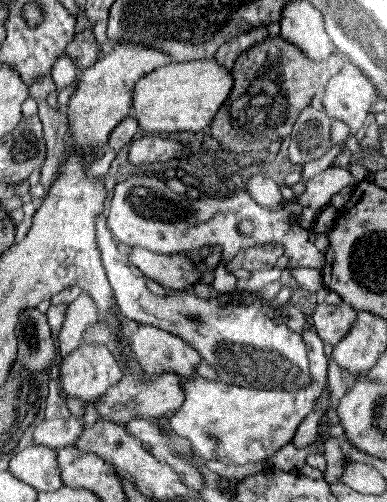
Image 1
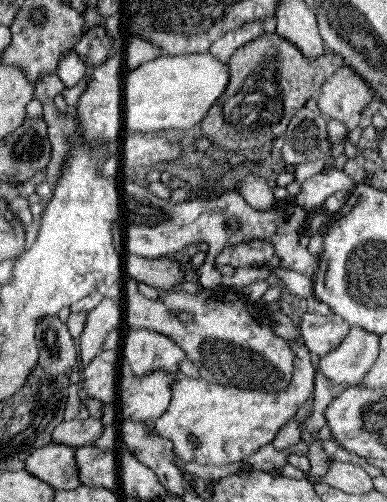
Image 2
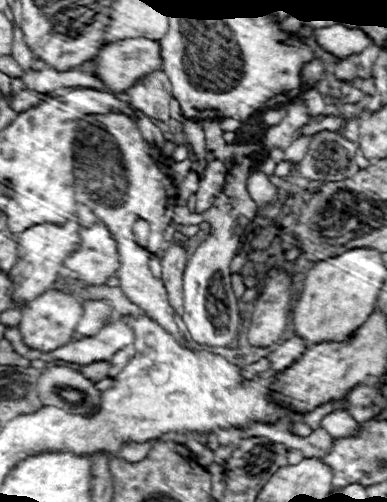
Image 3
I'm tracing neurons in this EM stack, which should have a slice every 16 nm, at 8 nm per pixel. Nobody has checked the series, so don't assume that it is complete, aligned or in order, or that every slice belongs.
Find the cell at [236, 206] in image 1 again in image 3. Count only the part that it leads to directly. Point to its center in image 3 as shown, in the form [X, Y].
[209, 308]

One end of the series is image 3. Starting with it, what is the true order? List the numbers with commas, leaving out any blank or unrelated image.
3, 2, 1

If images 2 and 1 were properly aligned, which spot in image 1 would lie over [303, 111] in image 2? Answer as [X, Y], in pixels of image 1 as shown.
[308, 110]

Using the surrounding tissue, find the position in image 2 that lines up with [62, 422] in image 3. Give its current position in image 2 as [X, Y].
[24, 342]

